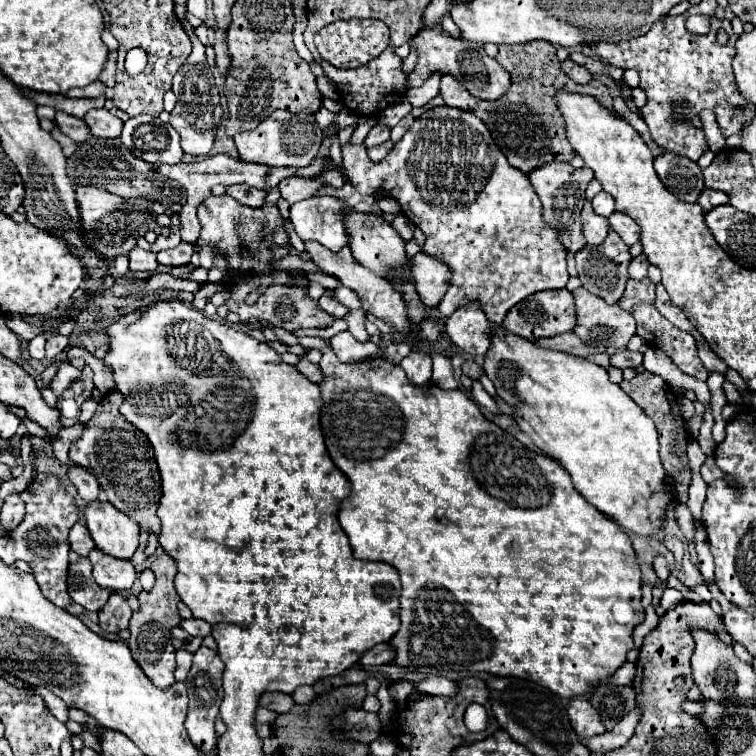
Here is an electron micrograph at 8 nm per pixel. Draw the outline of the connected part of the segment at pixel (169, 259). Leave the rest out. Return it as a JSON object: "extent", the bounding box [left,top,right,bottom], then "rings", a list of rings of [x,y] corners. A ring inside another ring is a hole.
{"extent":[157,243,193,267],"rings":[[[179,243],[173,249],[165,249],[157,253],[157,263],[165,265],[165,267],[181,267],[181,265],[189,265],[191,263],[191,255],[193,255],[193,247],[189,243]]]}

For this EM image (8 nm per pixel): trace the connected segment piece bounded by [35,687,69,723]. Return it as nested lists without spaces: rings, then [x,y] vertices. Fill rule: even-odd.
[[[35,687],[35,691],[45,699],[49,711],[51,711],[61,723],[67,723],[67,721],[69,721],[69,707],[67,707],[57,695],[53,695],[53,693],[51,693],[49,689],[45,689],[45,687]]]

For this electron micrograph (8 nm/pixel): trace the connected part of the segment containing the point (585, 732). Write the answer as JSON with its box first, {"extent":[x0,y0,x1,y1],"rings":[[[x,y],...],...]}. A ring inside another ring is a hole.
{"extent":[567,697,605,737],"rings":[[[585,697],[571,699],[567,705],[567,715],[571,719],[571,727],[579,737],[593,737],[605,733],[605,725]]]}

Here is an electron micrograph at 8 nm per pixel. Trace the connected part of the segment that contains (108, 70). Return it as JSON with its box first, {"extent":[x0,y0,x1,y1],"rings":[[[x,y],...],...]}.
{"extent":[99,53,117,87],"rings":[[[109,53],[107,63],[105,63],[105,73],[101,73],[101,77],[99,77],[99,81],[107,83],[107,87],[113,87],[113,83],[115,83],[115,59],[117,59],[117,55]]]}

